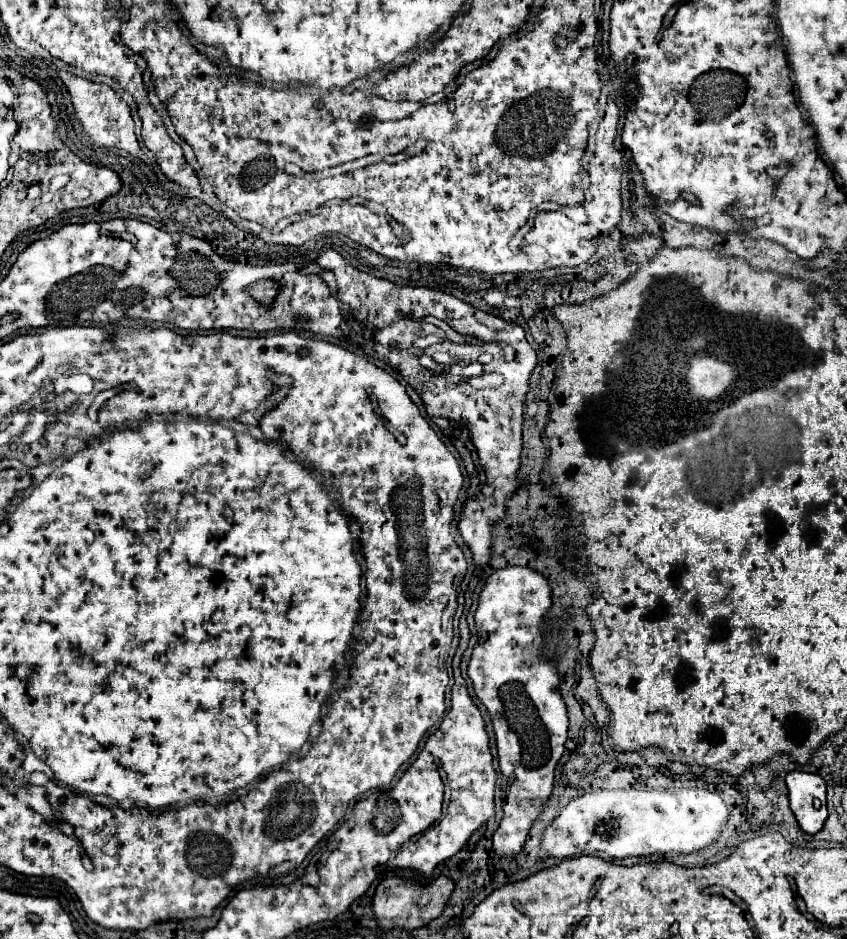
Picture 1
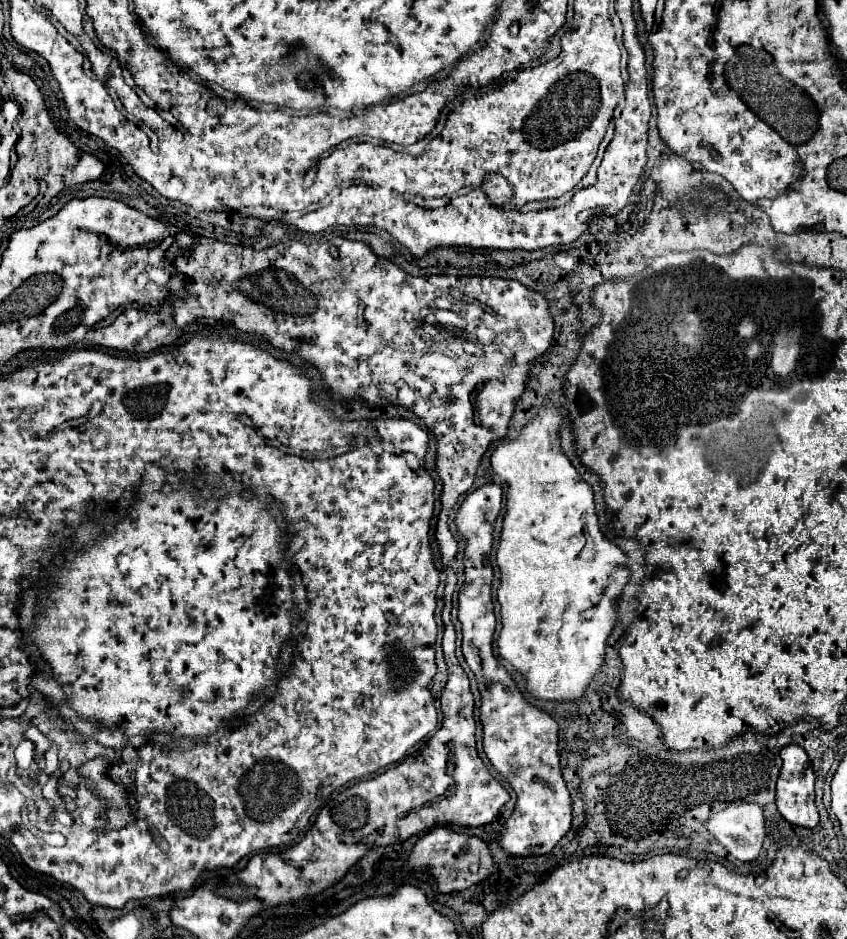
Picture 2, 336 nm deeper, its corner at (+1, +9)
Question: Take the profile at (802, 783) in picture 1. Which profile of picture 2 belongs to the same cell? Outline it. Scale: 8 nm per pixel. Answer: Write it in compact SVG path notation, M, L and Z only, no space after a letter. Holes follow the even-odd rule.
M799 745L783 747L781 759L783 759L783 767L781 767L781 775L777 781L777 809L789 823L813 829L819 823L819 813L815 807L815 791L813 791L815 777L813 777L811 761L807 753L803 751L803 747Z

